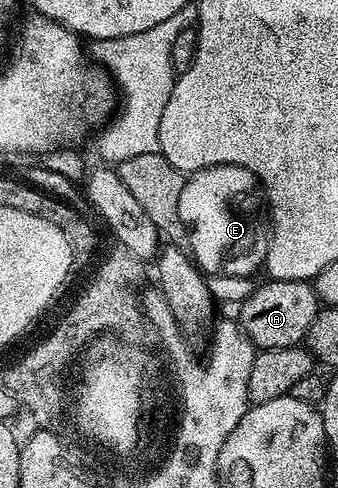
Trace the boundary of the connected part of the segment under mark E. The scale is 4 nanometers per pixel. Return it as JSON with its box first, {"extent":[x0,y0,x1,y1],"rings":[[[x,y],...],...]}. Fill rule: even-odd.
{"extent":[179,165,271,279],"rings":[[[216,165],[192,174],[179,195],[179,219],[185,228],[187,249],[193,264],[202,274],[249,279],[256,269],[260,270],[264,266],[271,233],[267,228],[267,205],[263,200],[263,190],[251,171],[238,165]]]}

